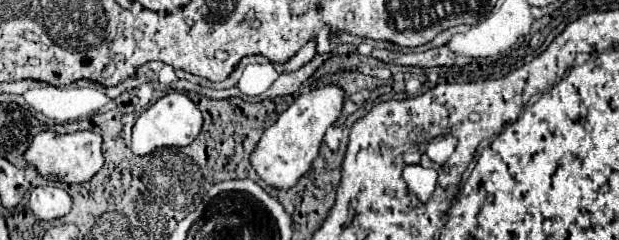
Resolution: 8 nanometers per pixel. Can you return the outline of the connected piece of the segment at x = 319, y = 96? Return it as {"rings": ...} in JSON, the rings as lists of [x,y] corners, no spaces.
{"rings":[[[337,85],[313,89],[311,93],[299,95],[279,119],[263,133],[249,161],[257,175],[275,189],[291,189],[311,167],[311,161],[319,153],[325,131],[335,123],[343,107],[343,91]]]}

